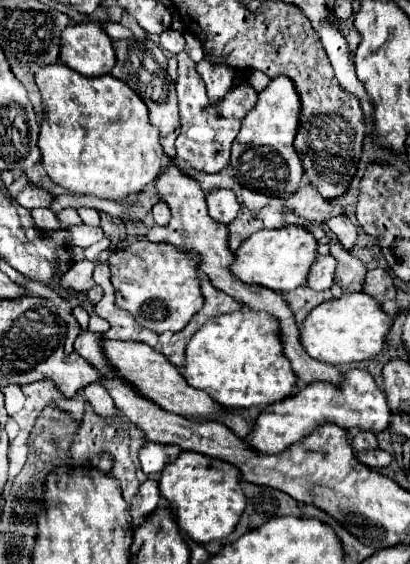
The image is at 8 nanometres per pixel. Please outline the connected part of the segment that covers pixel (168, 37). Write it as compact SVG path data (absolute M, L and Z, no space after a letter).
M166 29L162 35L160 35L160 47L164 51L168 51L170 55L178 55L182 49L184 49L184 35L174 31L174 29Z

